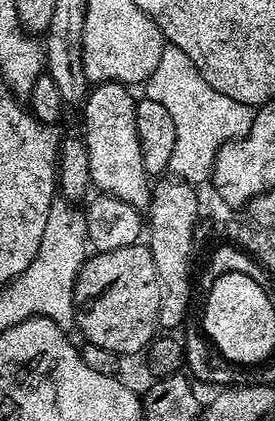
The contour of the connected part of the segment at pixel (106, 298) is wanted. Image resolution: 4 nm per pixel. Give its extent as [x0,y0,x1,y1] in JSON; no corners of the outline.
[73,242,161,357]

